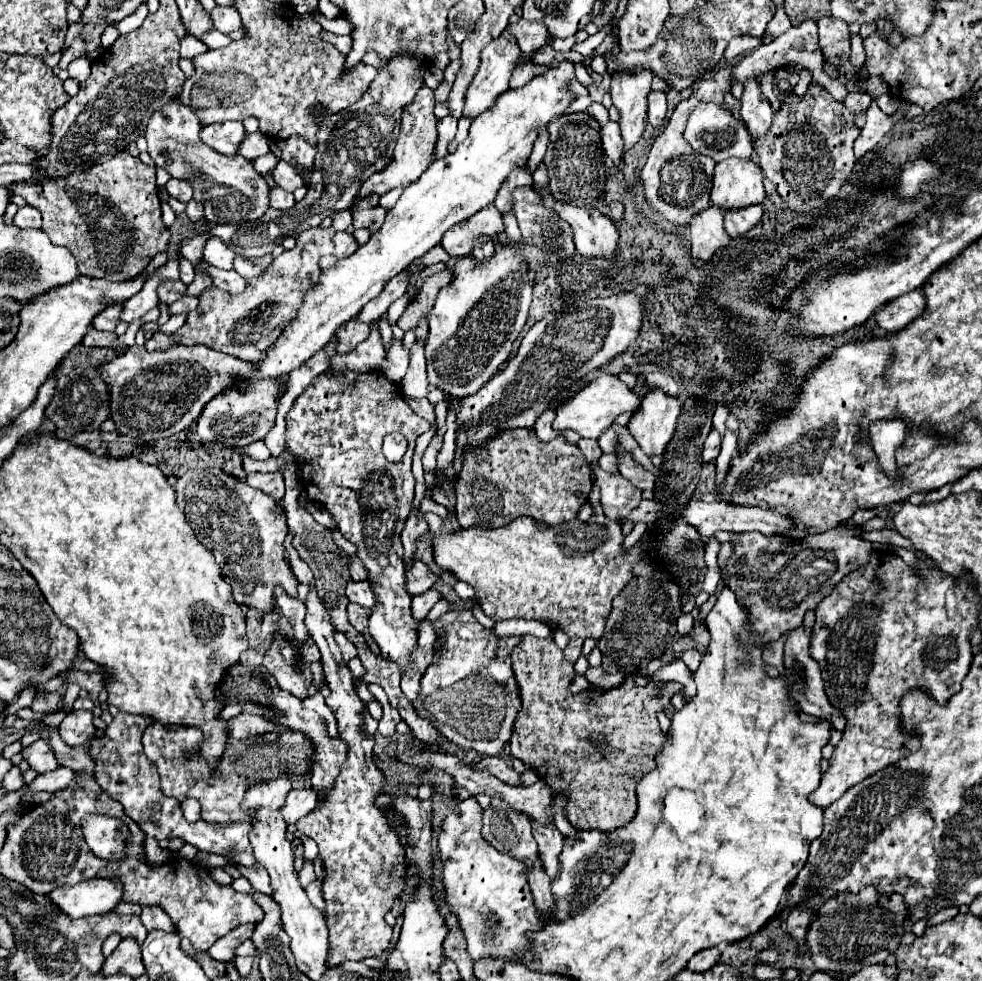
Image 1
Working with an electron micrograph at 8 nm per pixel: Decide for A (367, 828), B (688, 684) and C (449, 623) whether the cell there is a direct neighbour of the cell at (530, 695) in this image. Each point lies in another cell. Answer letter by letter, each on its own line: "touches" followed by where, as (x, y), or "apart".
A: apart
B: touches (675, 681)
C: touches (519, 699)

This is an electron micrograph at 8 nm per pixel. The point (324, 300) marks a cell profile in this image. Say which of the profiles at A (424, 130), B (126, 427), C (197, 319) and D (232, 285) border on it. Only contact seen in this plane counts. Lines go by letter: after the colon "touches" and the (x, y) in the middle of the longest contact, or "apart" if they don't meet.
A: touches (420, 175)
B: touches (240, 373)
C: touches (291, 320)
D: apart

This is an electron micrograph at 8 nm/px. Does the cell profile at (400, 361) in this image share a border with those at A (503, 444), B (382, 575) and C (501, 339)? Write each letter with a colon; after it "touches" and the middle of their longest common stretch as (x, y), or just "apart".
A: apart
B: touches (388, 378)
C: apart

